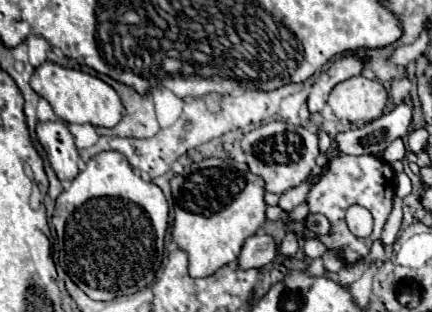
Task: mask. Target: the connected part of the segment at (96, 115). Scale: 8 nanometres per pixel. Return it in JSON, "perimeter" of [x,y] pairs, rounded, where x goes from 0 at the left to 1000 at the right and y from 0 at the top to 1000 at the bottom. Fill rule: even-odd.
{"perimeter":[[[106,196],[79,221],[79,240],[69,247],[69,279],[120,337],[134,375],[144,375],[157,394],[208,394],[222,407],[264,407],[282,381],[282,330],[273,317],[273,298],[236,253],[213,247],[194,228],[153,221],[144,208]]]}

